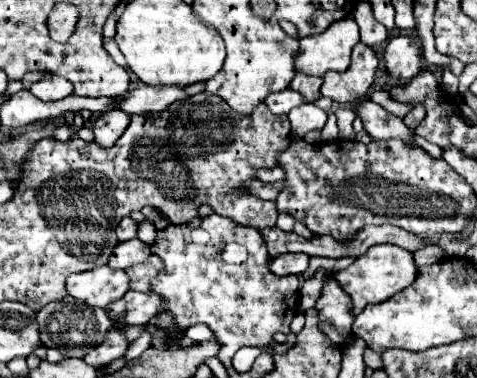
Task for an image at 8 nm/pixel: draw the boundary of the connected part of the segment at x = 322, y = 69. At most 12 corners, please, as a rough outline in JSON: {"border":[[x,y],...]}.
{"border":[[347,16],[299,40],[295,72],[349,68],[359,26]]}

